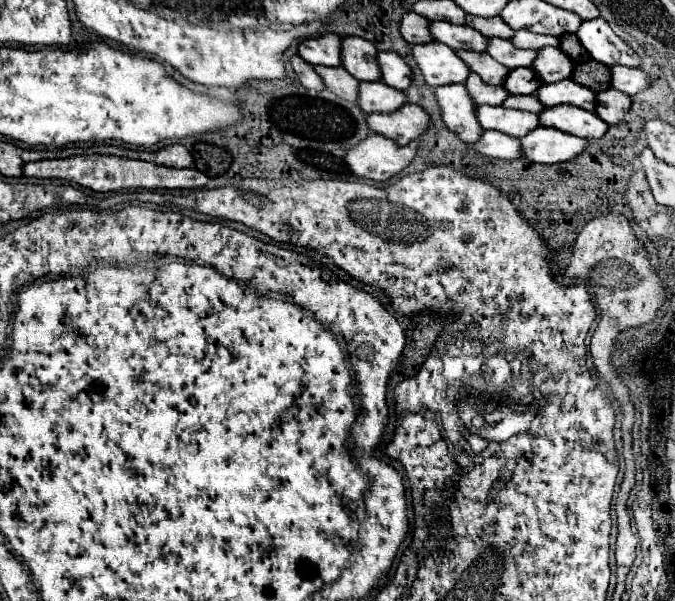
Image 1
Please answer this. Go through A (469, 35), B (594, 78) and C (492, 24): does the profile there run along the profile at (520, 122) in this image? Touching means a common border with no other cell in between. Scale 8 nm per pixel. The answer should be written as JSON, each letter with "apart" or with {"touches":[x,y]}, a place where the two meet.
{"A":"apart","B":"apart","C":"apart"}

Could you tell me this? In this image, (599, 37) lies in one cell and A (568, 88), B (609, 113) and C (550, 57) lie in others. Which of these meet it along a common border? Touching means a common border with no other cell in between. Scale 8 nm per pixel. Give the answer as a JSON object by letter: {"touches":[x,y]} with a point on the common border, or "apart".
{"A":"apart","B":"apart","C":"apart"}

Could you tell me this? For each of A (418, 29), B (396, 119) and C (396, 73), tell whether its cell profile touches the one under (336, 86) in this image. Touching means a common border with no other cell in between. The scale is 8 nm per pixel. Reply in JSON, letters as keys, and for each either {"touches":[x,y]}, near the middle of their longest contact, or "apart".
{"A":"apart","B":"apart","C":"apart"}

